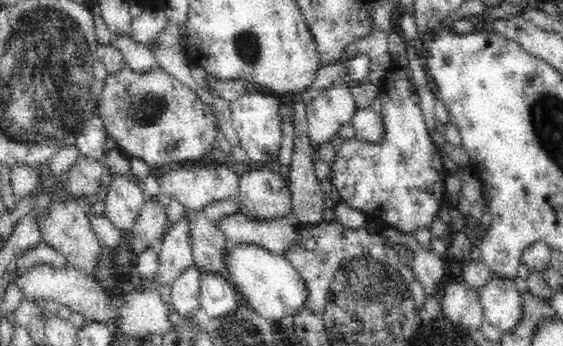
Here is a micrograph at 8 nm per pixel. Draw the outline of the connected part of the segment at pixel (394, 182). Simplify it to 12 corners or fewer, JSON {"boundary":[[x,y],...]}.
{"boundary":[[387,68],[382,138],[344,139],[340,200],[414,235],[448,198],[409,73]]}

